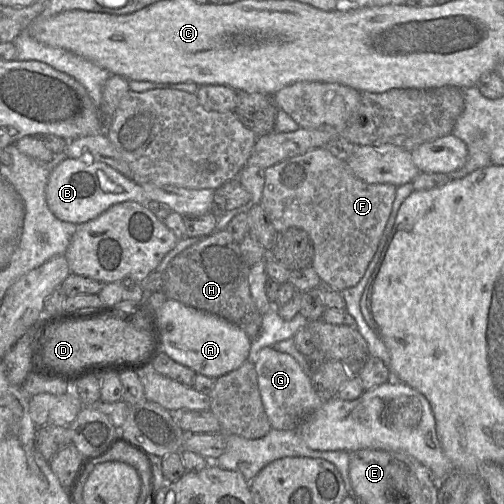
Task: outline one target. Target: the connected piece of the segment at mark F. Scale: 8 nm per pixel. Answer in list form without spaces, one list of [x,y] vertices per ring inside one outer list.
[[[321,147],[314,148],[298,156],[285,159],[275,165],[266,168],[265,184],[260,205],[277,232],[284,231],[290,227],[297,227],[305,230],[309,234],[314,246],[314,258],[311,267],[316,271],[322,282],[329,284],[338,291],[342,291],[346,288],[355,286],[363,277],[371,259],[377,250],[381,236],[388,221],[392,209],[392,204],[395,199],[396,189],[397,187],[393,184],[367,183],[357,178],[352,173],[345,160],[341,160],[335,157],[328,150]]]

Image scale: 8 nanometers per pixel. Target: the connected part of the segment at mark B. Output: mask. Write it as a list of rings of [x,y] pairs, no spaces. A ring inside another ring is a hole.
[[[72,158],[64,159],[51,172],[45,193],[48,207],[55,217],[76,225],[95,219],[118,203],[134,201],[146,205],[150,201],[140,184],[125,177],[106,163],[93,159],[89,159],[89,161]],[[98,170],[102,170],[113,182],[115,185],[113,192],[104,192],[101,189],[97,177]]]

